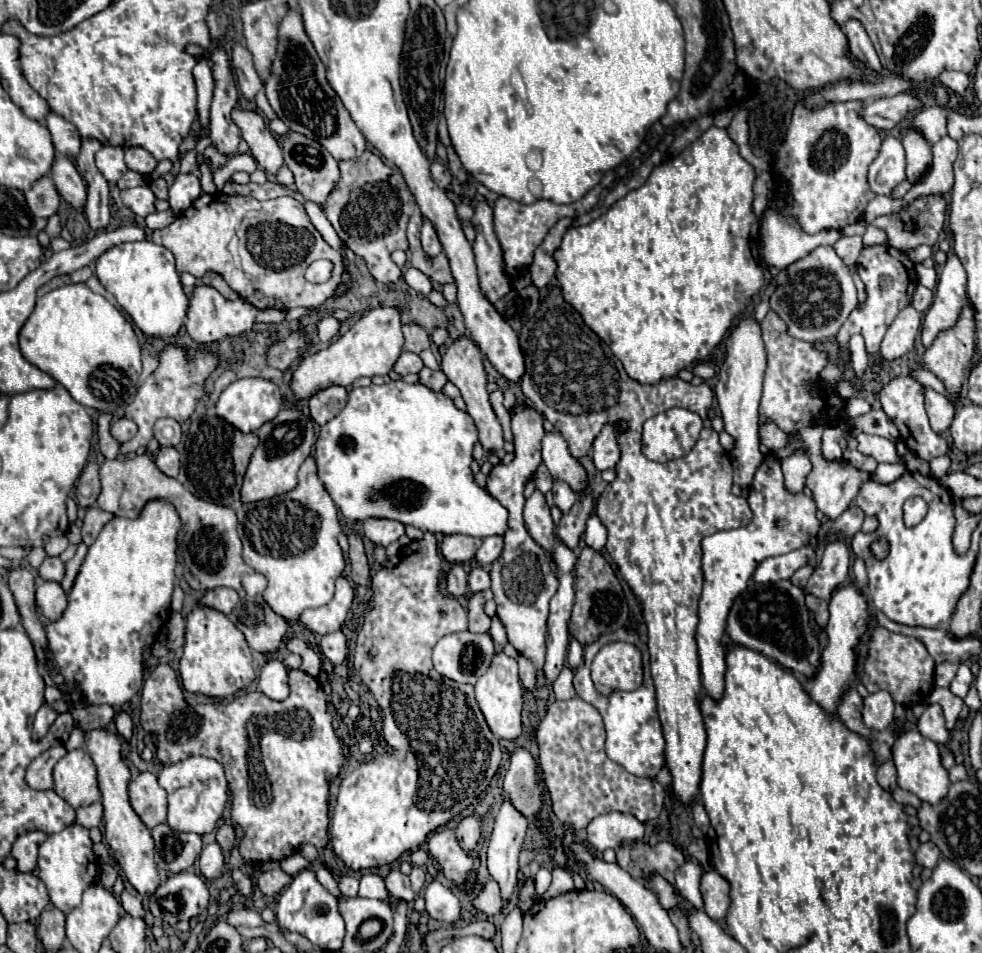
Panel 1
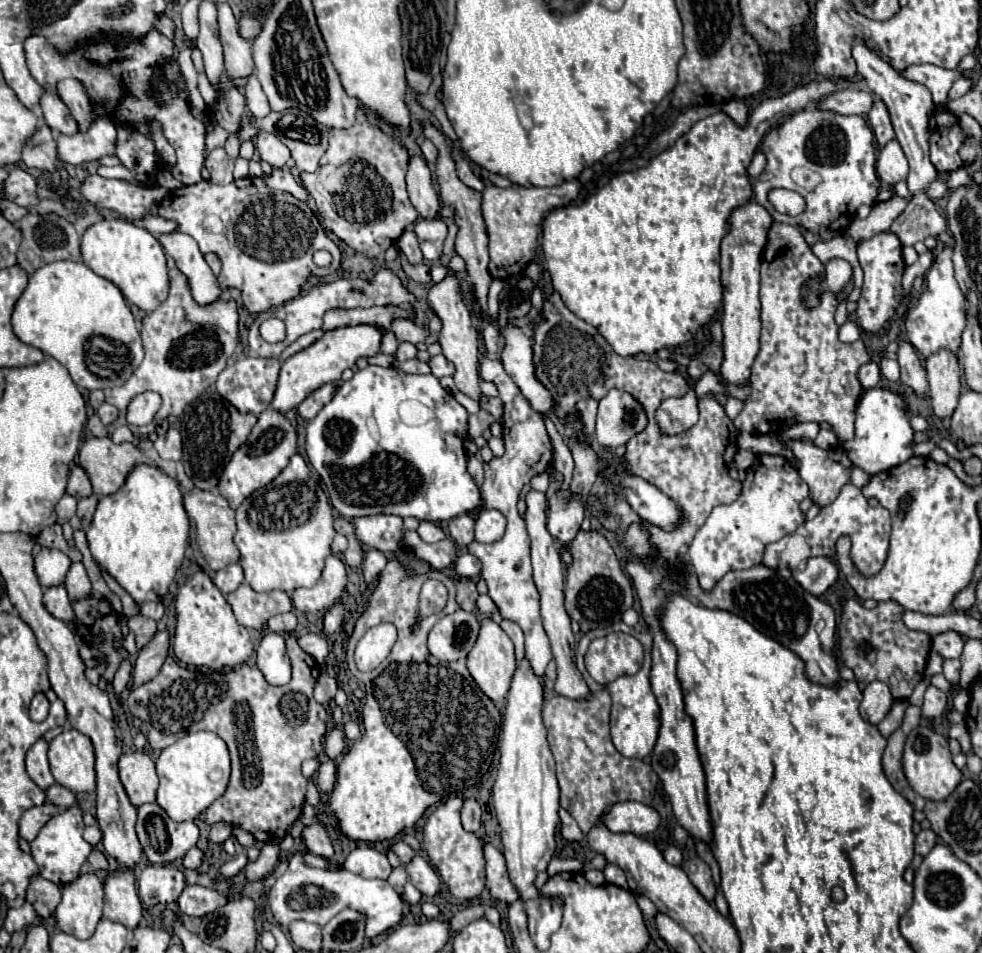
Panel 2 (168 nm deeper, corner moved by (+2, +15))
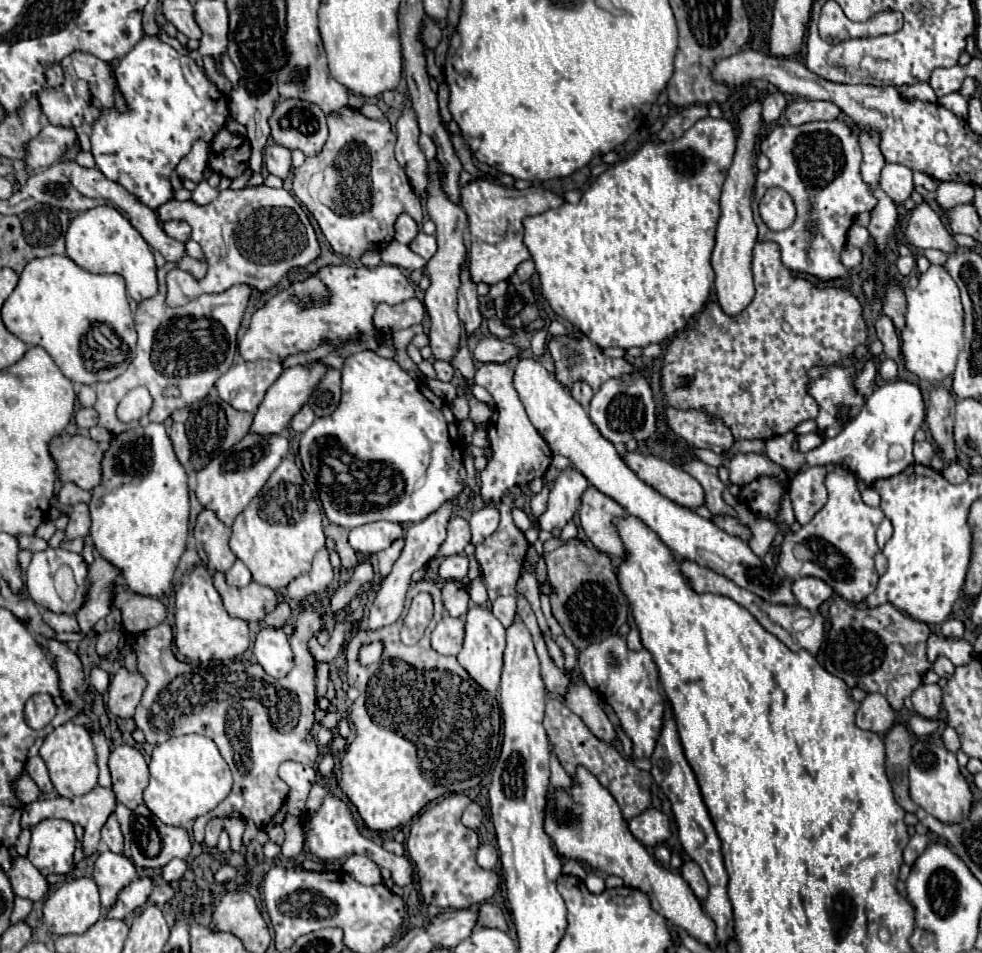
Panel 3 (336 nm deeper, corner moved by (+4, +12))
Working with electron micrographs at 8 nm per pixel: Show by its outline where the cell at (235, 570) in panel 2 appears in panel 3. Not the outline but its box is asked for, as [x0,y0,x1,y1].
[224,560,252,586]

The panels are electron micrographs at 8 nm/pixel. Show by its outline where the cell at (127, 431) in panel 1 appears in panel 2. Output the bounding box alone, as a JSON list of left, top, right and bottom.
[98,403,118,425]

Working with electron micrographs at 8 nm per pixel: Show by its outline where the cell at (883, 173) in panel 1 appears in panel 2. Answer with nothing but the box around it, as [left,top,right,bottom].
[876,139,908,185]

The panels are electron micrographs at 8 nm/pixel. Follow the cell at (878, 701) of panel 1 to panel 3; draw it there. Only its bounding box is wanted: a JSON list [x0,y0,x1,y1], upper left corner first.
[856,694,896,734]

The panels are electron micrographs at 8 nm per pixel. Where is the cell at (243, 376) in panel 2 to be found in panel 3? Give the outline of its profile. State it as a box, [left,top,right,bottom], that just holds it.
[216,360,282,412]

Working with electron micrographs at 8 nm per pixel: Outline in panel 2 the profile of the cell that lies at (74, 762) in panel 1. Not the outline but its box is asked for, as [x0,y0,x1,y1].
[48,729,96,793]

